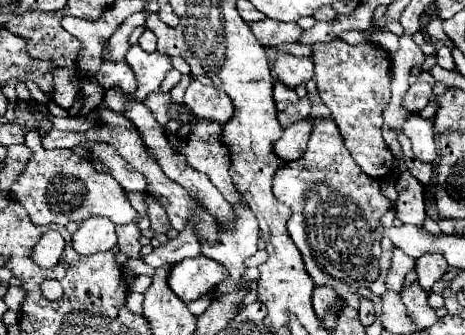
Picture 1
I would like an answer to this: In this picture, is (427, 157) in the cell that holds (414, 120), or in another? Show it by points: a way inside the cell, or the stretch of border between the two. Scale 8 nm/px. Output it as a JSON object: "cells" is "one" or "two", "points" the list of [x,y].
{"cells":"one","points":[[423,138]]}

